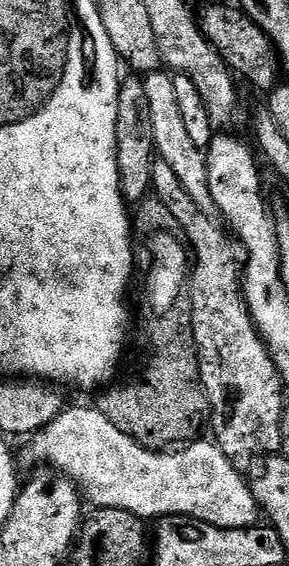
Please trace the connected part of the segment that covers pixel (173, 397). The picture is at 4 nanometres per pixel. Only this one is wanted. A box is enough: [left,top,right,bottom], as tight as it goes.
[98,295,209,451]

